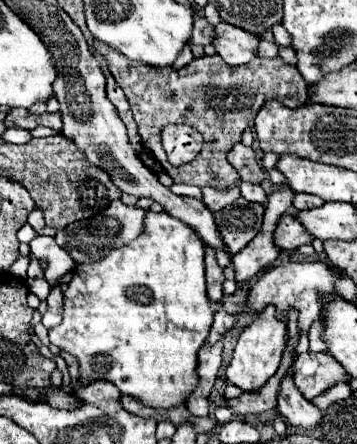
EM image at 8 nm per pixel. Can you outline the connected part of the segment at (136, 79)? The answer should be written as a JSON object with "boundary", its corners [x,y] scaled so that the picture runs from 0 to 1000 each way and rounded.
{"boundary":[[[266,95],[261,104],[277,108],[277,122],[300,135],[322,185],[350,203],[350,216],[367,230],[395,322],[437,360],[457,365],[454,349],[437,345],[437,333],[445,338],[451,293],[468,279],[529,279],[569,302],[574,333],[541,365],[524,365],[513,374],[457,374],[485,410],[541,414],[557,423],[591,419],[608,428],[664,419],[669,392],[636,365],[636,342],[664,320],[675,320],[681,293],[697,288],[697,275],[720,261],[731,239],[759,221],[793,230],[810,243],[832,243],[860,225],[854,176],[843,176],[826,149],[798,144],[787,131],[709,131],[709,140],[692,140],[686,149],[641,149],[602,122],[546,131],[524,149],[490,158],[485,149],[440,153],[406,149],[395,140],[367,140],[289,95]]]}

